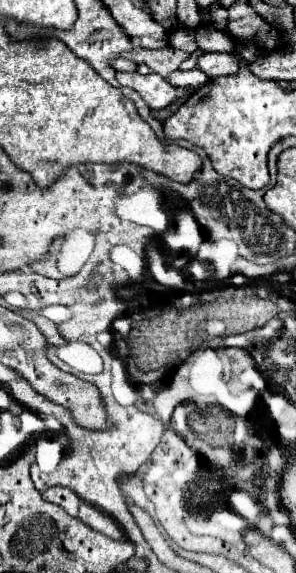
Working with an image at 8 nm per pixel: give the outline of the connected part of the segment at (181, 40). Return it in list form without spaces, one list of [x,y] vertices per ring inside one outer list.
[[[180,27],[176,29],[172,35],[170,35],[170,47],[174,49],[184,49],[188,53],[194,53],[198,47],[196,47],[196,41],[194,41],[194,31],[192,29],[186,29],[186,27]]]

